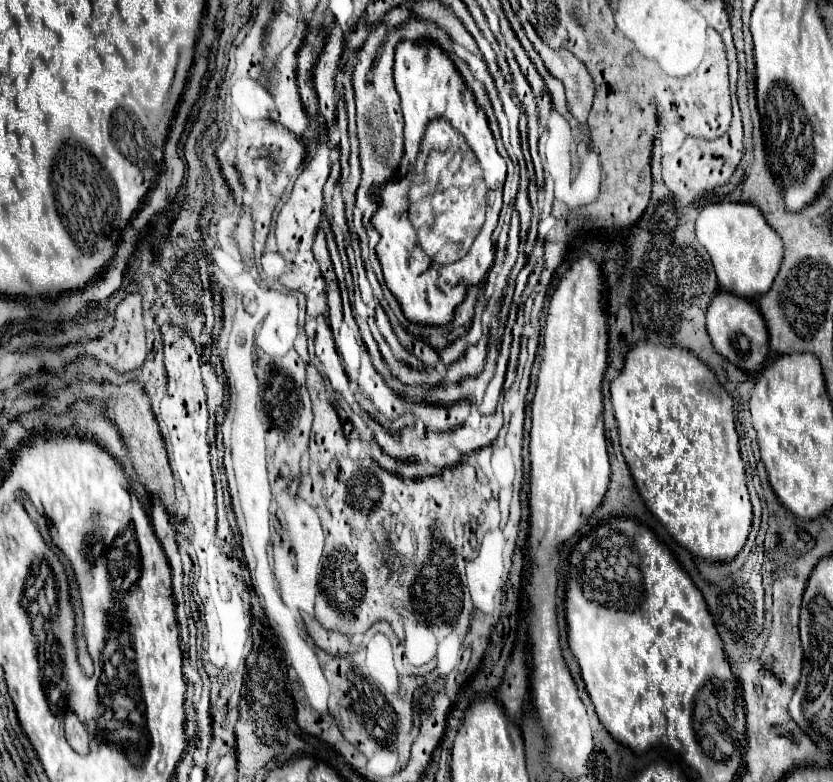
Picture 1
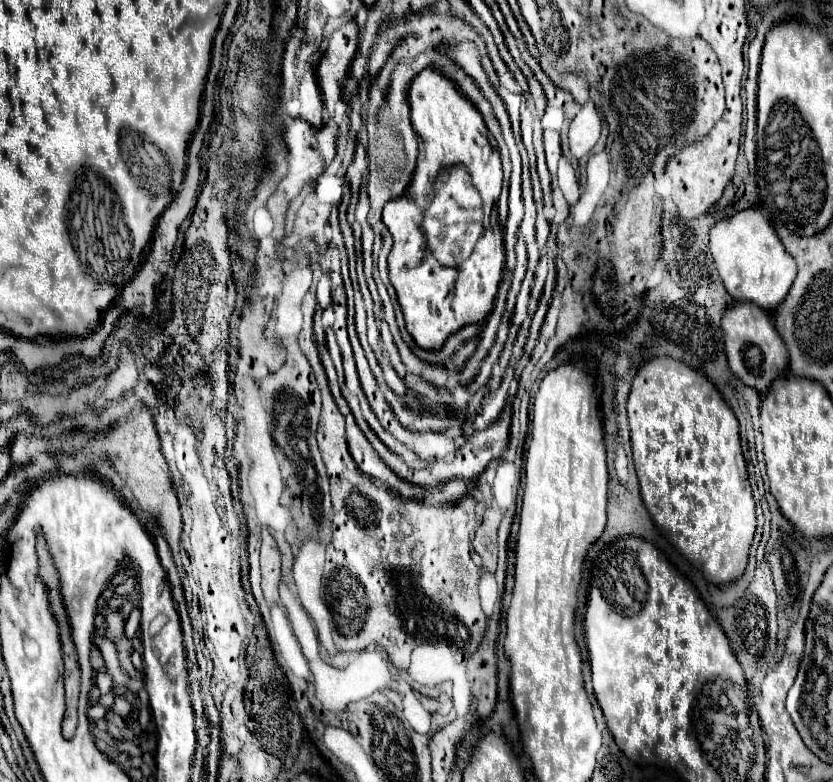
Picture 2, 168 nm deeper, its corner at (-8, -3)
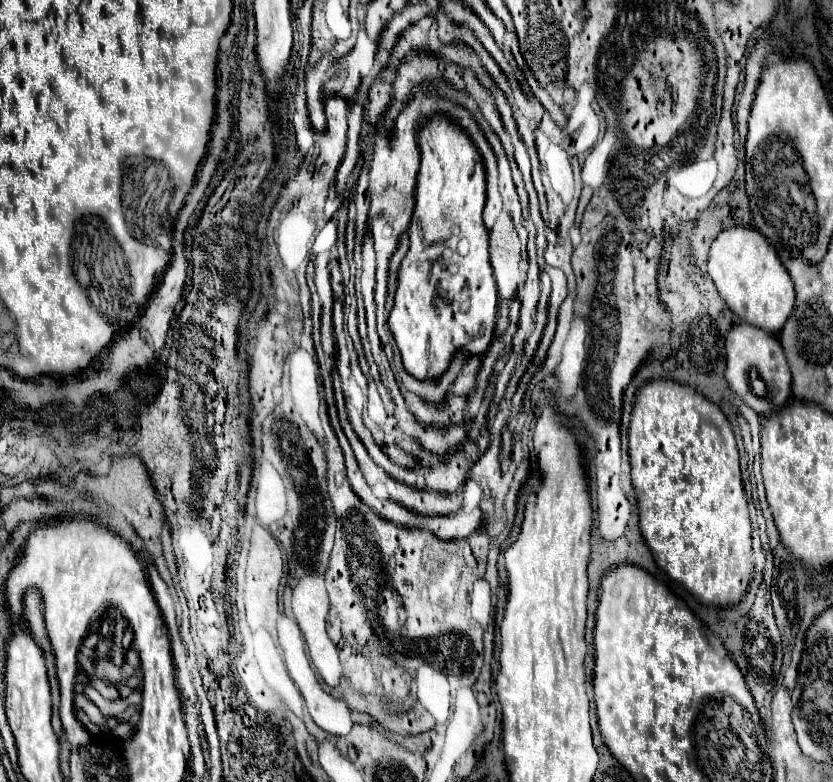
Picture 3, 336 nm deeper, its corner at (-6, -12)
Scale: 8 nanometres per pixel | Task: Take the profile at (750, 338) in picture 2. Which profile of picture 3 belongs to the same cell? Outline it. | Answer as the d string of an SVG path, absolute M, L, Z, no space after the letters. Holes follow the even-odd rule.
M752 324L732 326L732 332L728 332L726 340L726 382L728 388L760 416L772 414L774 410L788 404L792 376L784 350L780 348L780 342L772 334ZM776 370L778 370L778 380L774 380Z

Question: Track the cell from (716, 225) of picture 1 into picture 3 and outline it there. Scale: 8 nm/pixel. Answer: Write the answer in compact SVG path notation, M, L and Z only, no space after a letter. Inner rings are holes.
M730 228L720 232L710 248L708 272L716 284L718 294L742 322L764 328L772 334L782 330L784 322L792 314L796 294L776 250L764 240L764 236L760 236L758 230Z

